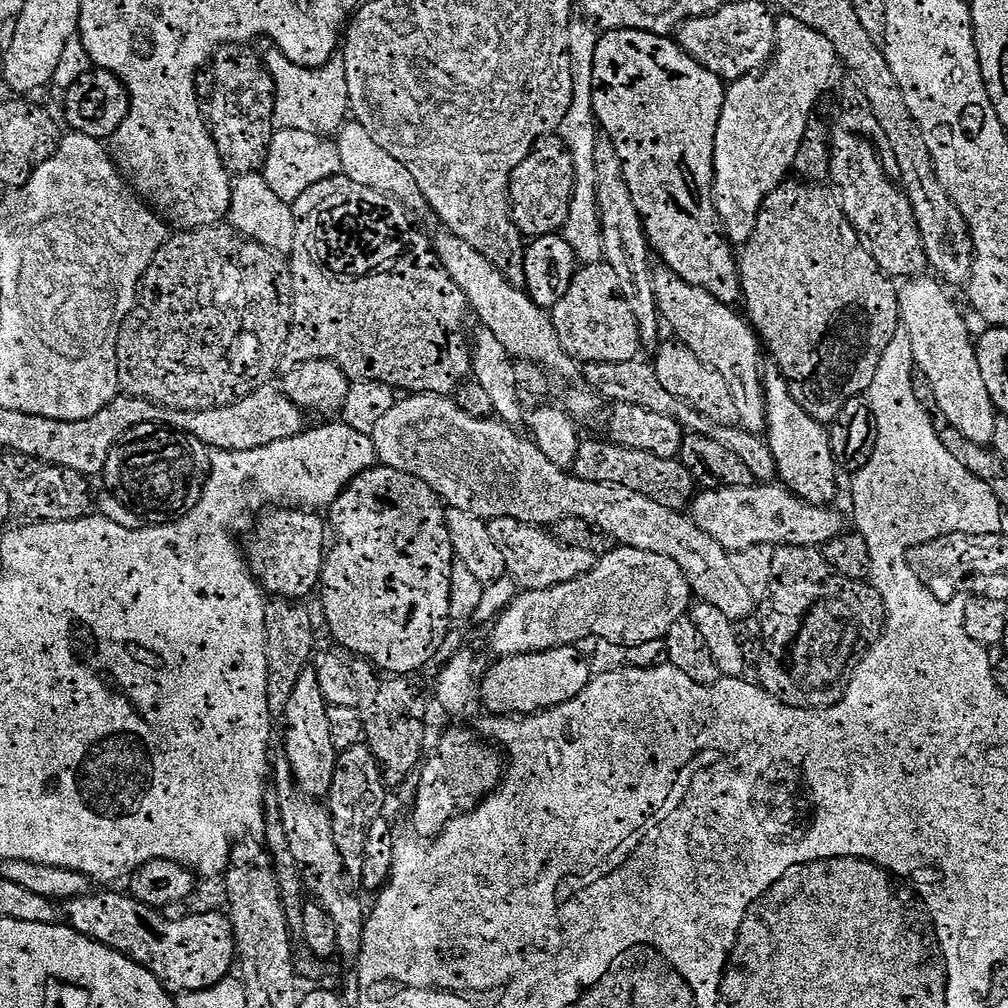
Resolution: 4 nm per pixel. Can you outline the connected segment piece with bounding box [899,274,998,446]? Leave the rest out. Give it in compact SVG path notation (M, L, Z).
M928 274L909 279L905 284L908 285L899 289L900 322L910 334L910 346L914 346L914 362L917 369L926 374L926 378L930 378L930 386L934 386L934 398L938 398L938 406L942 406L942 414L946 414L950 426L954 426L954 430L960 431L961 434L966 434L970 442L991 445L998 413L990 398L990 390L986 390L982 366L978 366L974 336L968 333L968 324L964 321L960 308L948 293L951 291L939 279Z

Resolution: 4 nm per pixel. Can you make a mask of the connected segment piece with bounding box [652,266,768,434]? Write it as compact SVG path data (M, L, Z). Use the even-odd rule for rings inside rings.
M657 267L652 273L654 278L654 294L656 305L660 311L663 323L672 327L672 332L679 343L686 345L702 362L711 364L726 378L730 386L730 394L734 394L734 402L738 402L739 427L754 433L763 433L768 426L768 410L764 397L764 373L760 364L760 352L762 354L762 341L756 335L756 329L748 323L743 315L736 313L735 307L718 302L714 294L706 294L698 286L690 286L690 282L684 282L678 274L674 274L668 268Z

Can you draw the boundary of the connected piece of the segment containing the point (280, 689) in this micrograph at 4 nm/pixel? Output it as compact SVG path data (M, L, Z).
M269 599L266 603L266 666L268 667L268 711L273 717L284 715L286 702L304 669L309 667L317 647L312 633L312 616L303 603L294 600Z

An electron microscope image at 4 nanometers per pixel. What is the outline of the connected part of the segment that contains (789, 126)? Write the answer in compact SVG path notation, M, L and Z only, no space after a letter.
M784 14L776 22L776 51L773 52L771 60L761 71L744 76L741 80L731 81L727 85L722 118L718 118L718 134L714 138L715 182L712 197L715 199L715 208L725 226L725 232L733 245L747 244L754 226L757 225L757 215L765 198L784 182L793 169L800 155L803 136L808 130L808 122L817 111L816 103L819 102L820 95L827 90L836 68L838 69L836 51L830 38L806 26L806 22Z

